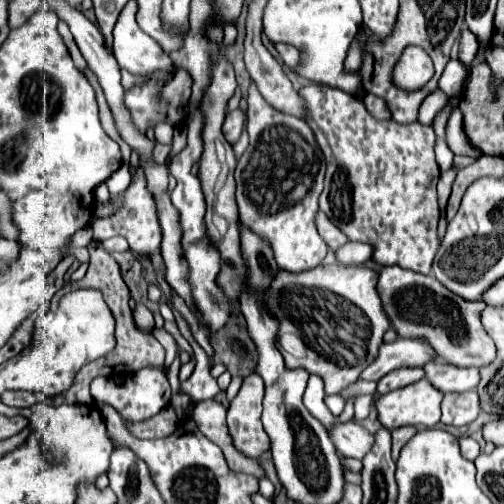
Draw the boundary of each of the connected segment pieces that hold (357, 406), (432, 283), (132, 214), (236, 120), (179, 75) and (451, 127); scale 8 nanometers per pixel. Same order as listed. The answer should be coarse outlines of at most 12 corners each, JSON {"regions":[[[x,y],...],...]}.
{"regions":[[[360,395],[354,401],[354,419],[366,419],[376,395]],[[382,267],[378,295],[398,337],[436,359],[484,367],[496,347],[466,301],[432,275]],[[142,171],[122,209],[92,223],[94,239],[126,237],[136,255],[156,269],[162,233],[156,203]],[[226,113],[222,133],[230,145],[238,141],[246,115]],[[176,71],[160,91],[162,99],[184,105],[190,99],[192,77]],[[452,111],[446,141],[454,155],[480,157],[462,131],[462,113]]]}

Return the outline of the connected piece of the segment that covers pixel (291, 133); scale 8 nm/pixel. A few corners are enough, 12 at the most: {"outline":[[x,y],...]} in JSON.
{"outline":[[250,81],[240,223],[280,269],[326,257],[312,129]]}

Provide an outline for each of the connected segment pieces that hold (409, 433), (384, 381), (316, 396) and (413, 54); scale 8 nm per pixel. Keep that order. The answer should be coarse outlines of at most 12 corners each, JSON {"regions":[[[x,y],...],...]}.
{"regions":[[[416,427],[392,431],[392,459],[416,435]],[[422,367],[396,369],[378,381],[378,393],[416,383],[424,377]],[[310,375],[304,405],[330,429],[336,417],[324,405],[324,383]],[[406,47],[394,67],[398,87],[416,89],[432,77],[422,47]]]}

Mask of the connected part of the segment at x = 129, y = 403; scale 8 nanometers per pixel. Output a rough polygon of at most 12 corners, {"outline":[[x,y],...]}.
{"outline":[[140,369],[116,385],[92,381],[92,397],[106,399],[130,423],[168,405],[164,369]]}

